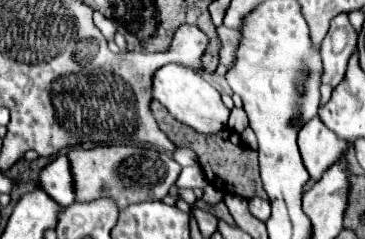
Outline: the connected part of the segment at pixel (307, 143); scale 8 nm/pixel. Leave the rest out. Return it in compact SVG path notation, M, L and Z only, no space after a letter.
M318 115L312 117L310 123L304 123L298 131L298 147L304 167L314 179L320 179L322 173L338 163L348 149L346 141L334 135L334 131L330 131Z

